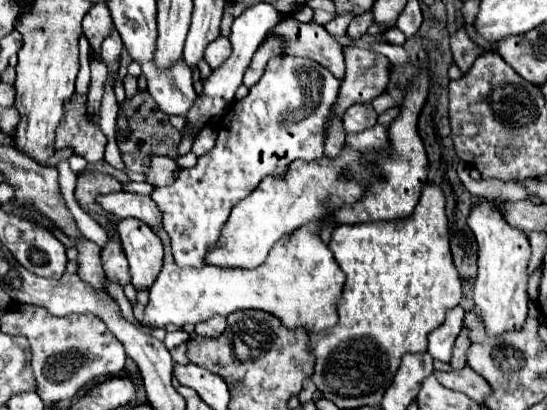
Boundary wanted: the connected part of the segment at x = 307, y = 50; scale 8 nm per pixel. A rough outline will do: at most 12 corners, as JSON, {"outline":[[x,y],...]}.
{"outline":[[289,16],[269,36],[283,54],[345,76],[341,44],[315,20]]}

